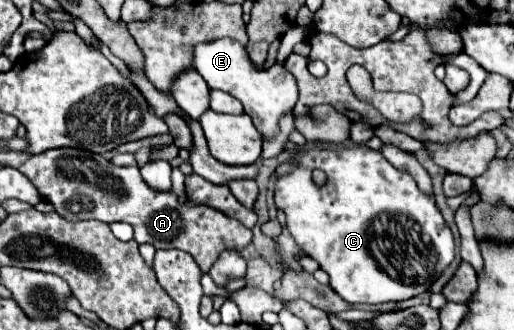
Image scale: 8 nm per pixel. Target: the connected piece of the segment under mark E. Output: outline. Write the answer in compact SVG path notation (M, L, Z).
M232 39L200 43L194 51L194 67L206 79L210 89L226 91L236 97L244 105L244 111L252 117L254 127L260 131L260 135L268 139L280 133L280 117L292 111L298 101L298 83L290 71L280 63L274 63L270 69L254 67L244 47Z

